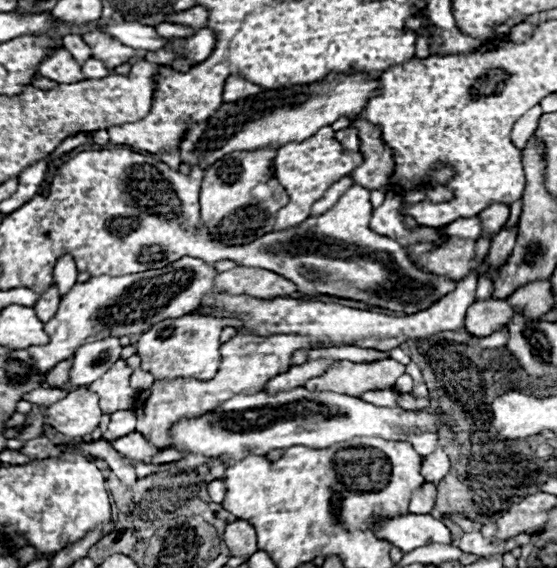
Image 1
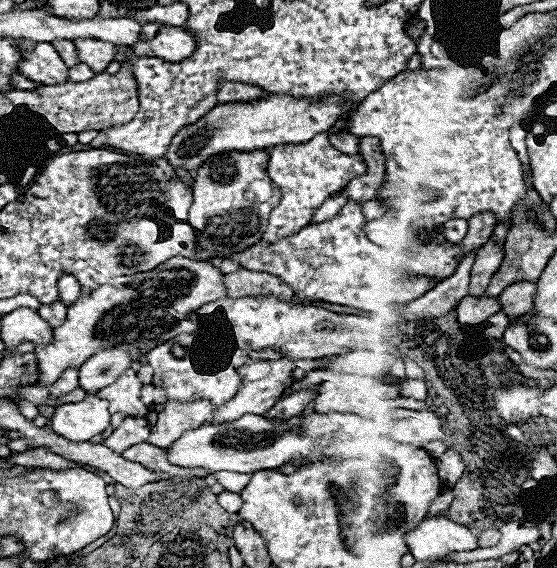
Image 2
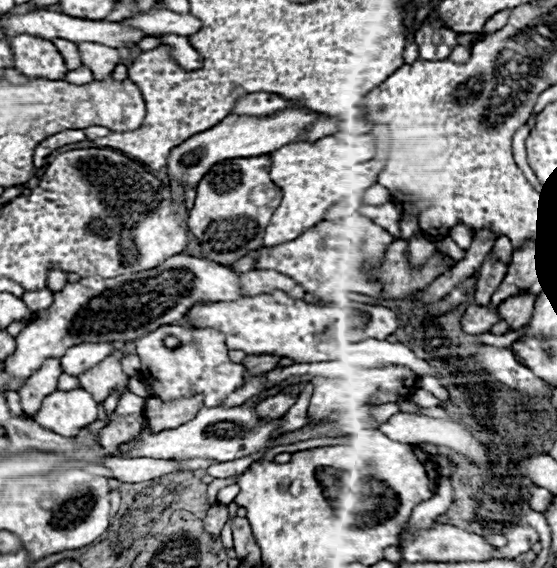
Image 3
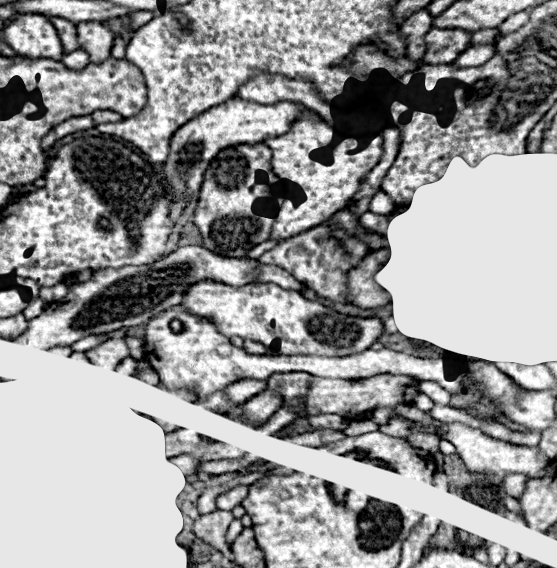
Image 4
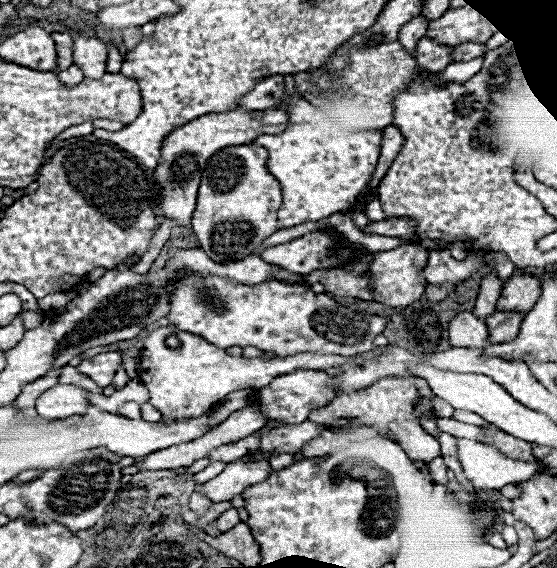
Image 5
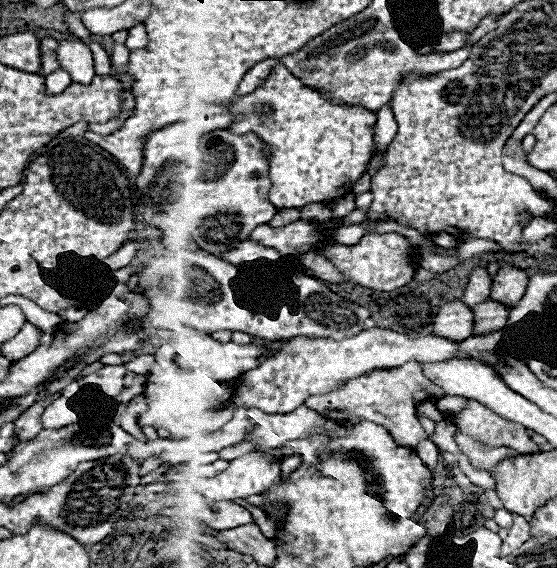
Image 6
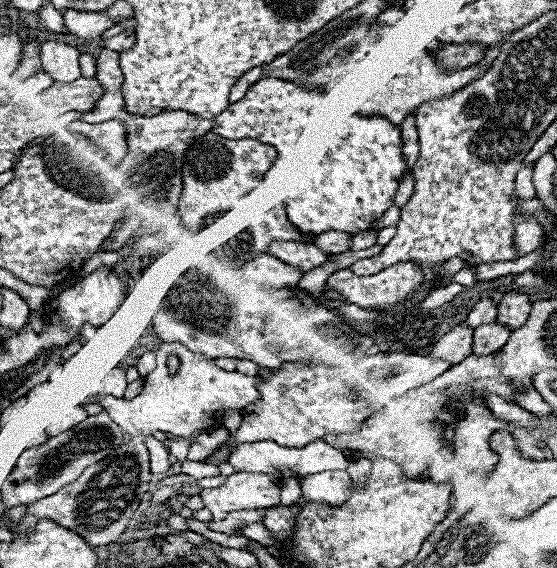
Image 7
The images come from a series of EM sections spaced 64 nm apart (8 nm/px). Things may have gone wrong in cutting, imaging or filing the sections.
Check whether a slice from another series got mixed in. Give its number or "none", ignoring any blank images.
none

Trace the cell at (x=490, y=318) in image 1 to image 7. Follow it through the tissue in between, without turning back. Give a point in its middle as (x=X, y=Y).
(x=456, y=346)

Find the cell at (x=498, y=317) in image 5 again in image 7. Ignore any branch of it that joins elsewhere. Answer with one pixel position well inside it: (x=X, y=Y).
(x=489, y=340)

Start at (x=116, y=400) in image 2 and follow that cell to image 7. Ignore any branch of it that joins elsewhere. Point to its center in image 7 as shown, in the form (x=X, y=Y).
(x=112, y=382)

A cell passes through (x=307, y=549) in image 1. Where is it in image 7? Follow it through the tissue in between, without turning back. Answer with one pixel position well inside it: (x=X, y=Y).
(x=389, y=522)

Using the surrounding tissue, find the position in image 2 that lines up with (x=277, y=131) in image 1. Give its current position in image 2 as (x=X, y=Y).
(x=271, y=133)

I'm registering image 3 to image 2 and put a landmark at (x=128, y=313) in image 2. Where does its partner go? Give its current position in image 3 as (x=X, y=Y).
(x=116, y=301)

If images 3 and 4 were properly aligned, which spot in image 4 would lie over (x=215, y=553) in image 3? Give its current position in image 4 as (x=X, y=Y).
(x=216, y=559)

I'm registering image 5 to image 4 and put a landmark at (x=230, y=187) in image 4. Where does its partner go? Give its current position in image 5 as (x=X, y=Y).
(x=229, y=186)

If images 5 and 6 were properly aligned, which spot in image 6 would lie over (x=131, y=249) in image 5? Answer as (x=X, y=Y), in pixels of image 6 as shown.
(x=121, y=252)

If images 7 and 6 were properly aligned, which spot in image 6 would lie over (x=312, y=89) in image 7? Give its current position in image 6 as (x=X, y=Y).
(x=321, y=87)

